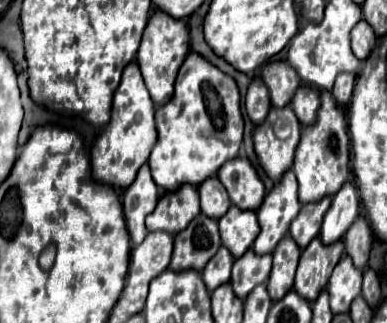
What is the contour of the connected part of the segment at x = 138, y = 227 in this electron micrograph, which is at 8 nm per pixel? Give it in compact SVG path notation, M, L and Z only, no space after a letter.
M142 166L142 170L138 170L138 178L122 194L122 206L132 244L142 242L142 238L148 234L144 218L154 210L156 202L158 202L158 186L150 178L150 168Z

